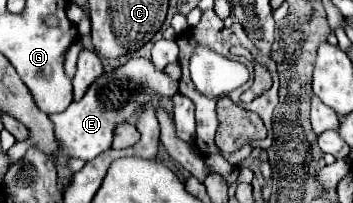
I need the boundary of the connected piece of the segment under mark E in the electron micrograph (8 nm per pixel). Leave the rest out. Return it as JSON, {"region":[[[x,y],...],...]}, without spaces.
{"region":[[[133,53],[125,65],[105,71],[101,77],[97,77],[79,101],[73,101],[65,111],[49,117],[55,125],[55,137],[61,143],[61,151],[71,159],[91,161],[111,147],[113,133],[119,123],[133,121],[139,109],[143,109],[147,103],[161,97],[173,97],[175,93],[177,81],[159,71],[147,57]]]}

